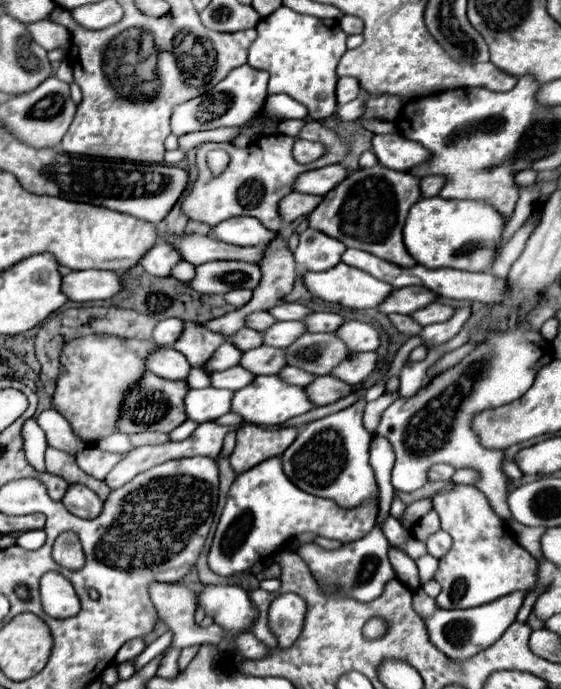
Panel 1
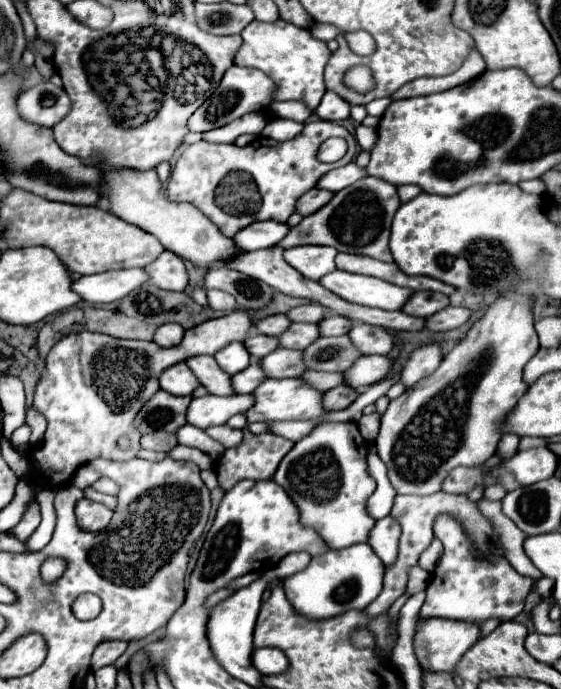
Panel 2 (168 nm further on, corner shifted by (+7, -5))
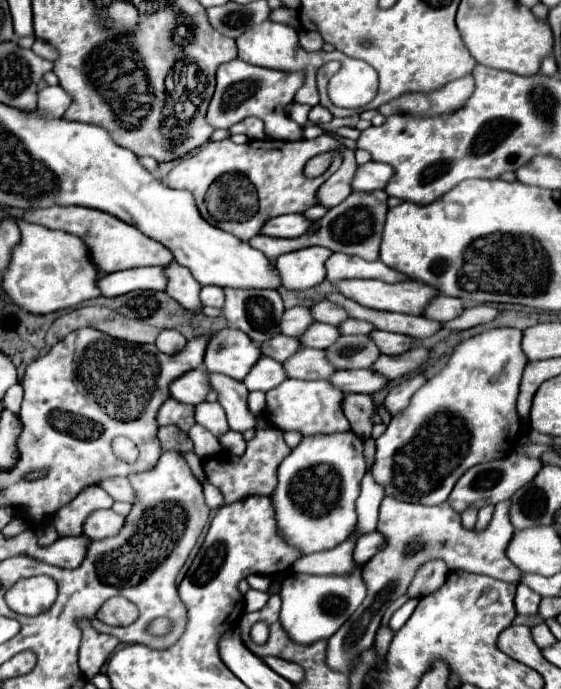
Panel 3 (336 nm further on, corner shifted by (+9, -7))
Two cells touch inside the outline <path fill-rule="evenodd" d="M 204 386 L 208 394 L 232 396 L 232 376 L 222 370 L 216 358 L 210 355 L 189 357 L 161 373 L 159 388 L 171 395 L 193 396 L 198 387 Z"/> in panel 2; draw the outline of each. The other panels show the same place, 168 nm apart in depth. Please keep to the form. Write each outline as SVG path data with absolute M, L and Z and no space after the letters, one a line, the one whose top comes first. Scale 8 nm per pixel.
M210 355L189 357L186 365L200 380L201 386L207 389L208 394L218 396L232 396L236 390L232 386L232 376L222 370L216 358Z
M186 362L176 363L176 365L168 367L161 373L159 379L159 388L171 393L171 395L193 396L194 391L200 386L200 380L186 365Z

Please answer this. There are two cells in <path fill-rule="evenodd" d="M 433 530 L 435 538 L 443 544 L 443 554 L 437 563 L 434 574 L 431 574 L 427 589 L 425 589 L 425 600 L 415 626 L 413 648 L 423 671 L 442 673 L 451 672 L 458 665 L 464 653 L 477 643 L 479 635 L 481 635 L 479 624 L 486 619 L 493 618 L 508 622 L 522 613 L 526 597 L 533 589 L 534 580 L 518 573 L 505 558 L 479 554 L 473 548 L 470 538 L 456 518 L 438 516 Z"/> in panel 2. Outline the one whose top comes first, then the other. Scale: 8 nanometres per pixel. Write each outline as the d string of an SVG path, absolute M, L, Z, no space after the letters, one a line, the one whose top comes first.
M438 516L433 530L435 538L443 544L443 554L437 563L434 574L431 574L427 589L425 589L425 600L419 611L419 620L437 618L482 624L486 619L493 618L508 622L522 613L526 597L534 586L534 580L531 577L525 577L525 575L518 573L505 558L479 554L473 548L470 538L456 518Z
M446 619L418 620L413 638L413 648L420 668L432 673L451 672L458 665L464 653L468 652L481 635L479 624L451 621Z

